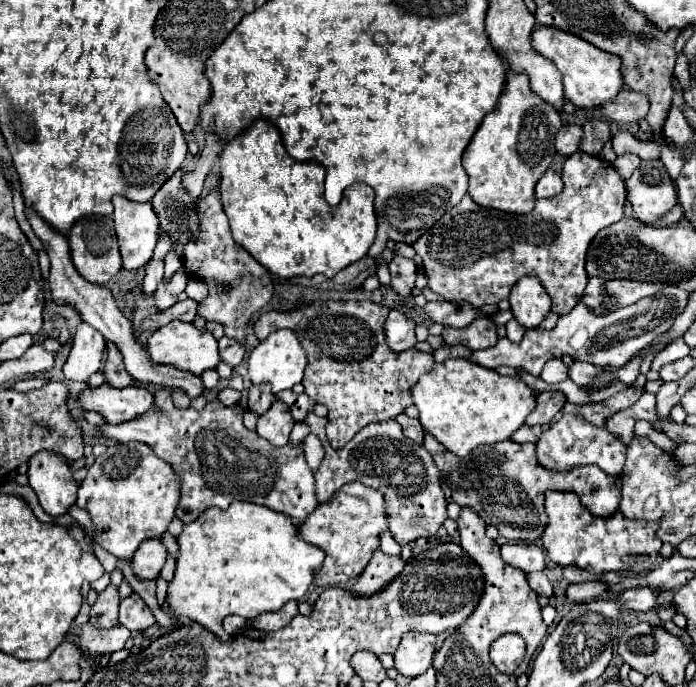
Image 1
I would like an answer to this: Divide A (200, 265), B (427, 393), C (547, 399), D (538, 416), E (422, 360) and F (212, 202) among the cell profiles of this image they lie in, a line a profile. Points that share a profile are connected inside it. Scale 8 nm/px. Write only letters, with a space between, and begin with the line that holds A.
A F
B
C D
E

